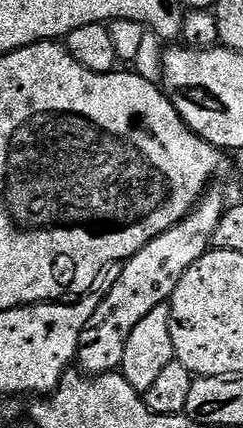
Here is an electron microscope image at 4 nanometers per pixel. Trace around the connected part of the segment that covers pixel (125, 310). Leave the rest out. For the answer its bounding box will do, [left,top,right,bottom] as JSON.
[78,190,225,376]

